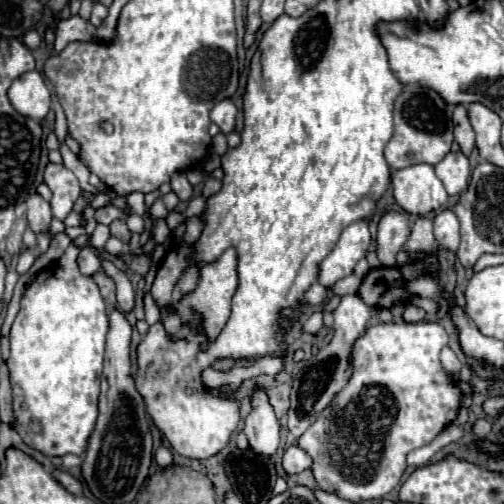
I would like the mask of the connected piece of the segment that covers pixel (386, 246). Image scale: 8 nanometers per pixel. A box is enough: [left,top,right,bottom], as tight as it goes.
[375,212,411,268]

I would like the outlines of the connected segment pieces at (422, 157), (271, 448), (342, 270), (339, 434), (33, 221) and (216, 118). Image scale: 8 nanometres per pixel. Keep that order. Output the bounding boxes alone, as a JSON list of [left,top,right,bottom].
[[385,86,453,170],[243,390,279,456],[319,220,369,286],[299,322,461,502],[27,194,51,232],[211,100,237,134]]

